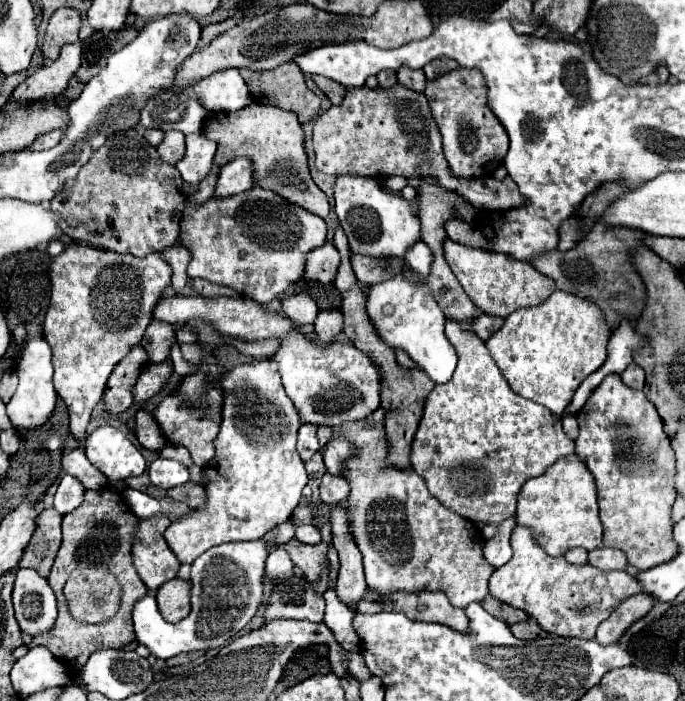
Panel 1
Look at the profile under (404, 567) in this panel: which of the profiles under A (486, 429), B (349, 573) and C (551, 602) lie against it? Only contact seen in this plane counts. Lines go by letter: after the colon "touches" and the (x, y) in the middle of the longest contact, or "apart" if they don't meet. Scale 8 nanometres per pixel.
A: touches (439, 499)
B: touches (356, 545)
C: touches (489, 579)

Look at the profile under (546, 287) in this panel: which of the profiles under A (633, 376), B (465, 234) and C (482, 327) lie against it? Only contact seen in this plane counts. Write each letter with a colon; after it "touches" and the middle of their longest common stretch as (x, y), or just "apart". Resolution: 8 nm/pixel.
A: apart
B: touches (467, 244)
C: touches (494, 315)

